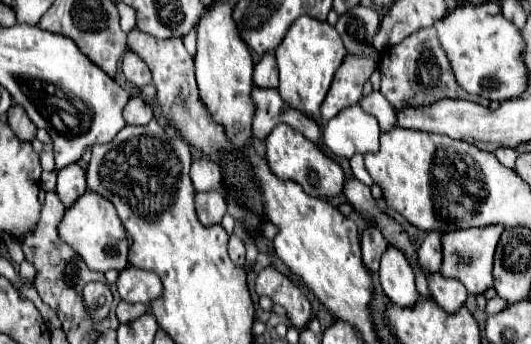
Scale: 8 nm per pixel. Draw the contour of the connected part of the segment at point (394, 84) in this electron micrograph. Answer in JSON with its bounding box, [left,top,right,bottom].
[379,27,479,109]

